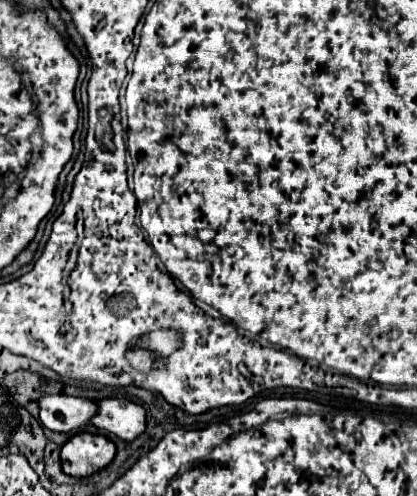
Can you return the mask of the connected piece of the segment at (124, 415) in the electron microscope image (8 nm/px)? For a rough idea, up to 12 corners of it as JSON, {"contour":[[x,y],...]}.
{"contour":[[124,397],[98,399],[90,423],[124,441],[146,429],[142,405]]}

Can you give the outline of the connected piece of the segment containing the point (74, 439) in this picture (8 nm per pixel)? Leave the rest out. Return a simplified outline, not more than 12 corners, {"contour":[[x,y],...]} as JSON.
{"contour":[[76,433],[60,449],[64,473],[92,475],[112,463],[116,445]]}

